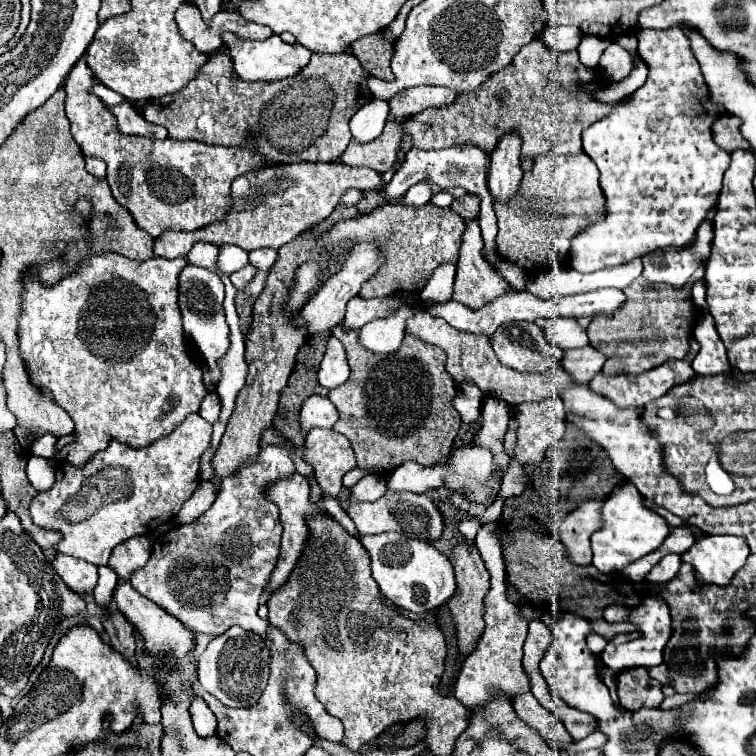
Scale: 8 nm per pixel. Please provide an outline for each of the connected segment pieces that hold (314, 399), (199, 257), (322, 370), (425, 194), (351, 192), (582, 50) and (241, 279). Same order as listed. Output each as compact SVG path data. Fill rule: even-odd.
M311 395L305 403L303 403L303 409L301 409L301 431L307 433L311 431L313 427L325 427L325 429L331 429L337 419L339 419L339 413L335 409L335 405L327 399L327 397L321 397L321 395Z
M197 241L193 245L193 249L189 251L187 259L195 265L201 267L215 267L215 255L219 253L219 247L215 243L207 243L207 241Z
M329 337L323 361L319 365L319 383L325 389L335 389L349 377L349 365L345 359L345 349L337 337Z
M417 183L417 185L413 185L413 187L401 197L401 203L407 205L407 207L423 207L423 205L429 203L429 199L431 199L431 189L429 189L429 185Z
M347 189L341 199L339 199L339 205L341 207L357 207L361 201L365 199L365 193L361 189Z
M583 37L581 45L579 45L579 59L583 61L583 65L597 69L603 49L605 49L603 37Z
M247 265L247 267L243 267L241 271L233 273L233 285L235 285L235 289L243 289L243 287L253 279L255 273L257 273L257 269L255 269L253 265Z

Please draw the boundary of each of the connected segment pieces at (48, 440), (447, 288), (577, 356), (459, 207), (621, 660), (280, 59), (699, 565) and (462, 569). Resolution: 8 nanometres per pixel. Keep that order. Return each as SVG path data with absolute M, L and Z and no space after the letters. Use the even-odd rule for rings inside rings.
M43 435L41 441L37 441L35 447L31 447L31 453L41 455L41 457L45 457L45 459L53 459L53 457L57 455L55 443L57 443L57 439L55 439L53 435Z
M441 265L431 279L427 281L425 289L421 291L421 301L425 303L443 303L451 301L453 295L453 277L455 277L455 265Z
M587 345L583 349L565 351L561 363L577 385L585 385L601 371L605 363L605 355L595 351L591 345Z
M465 193L465 195L457 197L451 203L451 211L457 213L457 215L461 215L465 221L469 221L469 219L475 219L479 215L479 203L481 203L481 197L479 195Z
M645 595L635 609L627 609L625 605L610 604L604 610L603 618L606 621L629 619L643 633L641 639L629 641L629 643L623 643L623 645L613 645L613 643L608 642L601 654L601 659L610 669L623 671L627 667L653 667L653 665L659 665L663 661L663 647L665 647L667 639L671 637L671 617L669 617L669 607L667 607L667 603L663 603L661 597L647 597Z
M223 33L223 43L227 45L227 49L231 53L235 73L243 81L275 81L275 79L291 77L299 69L303 69L311 59L311 51L307 47L303 47L299 43L289 45L279 35L271 35L265 41L243 41L243 39L235 37L233 33Z
M709 535L699 539L681 555L681 559L695 567L701 583L727 585L731 577L745 565L749 555L749 545L743 537Z
M455 533L455 545L453 545L453 553L451 553L451 565L455 569L455 575L457 575L457 595L453 595L449 599L449 609L453 613L453 619L455 619L455 625L457 625L457 641L459 641L459 651L461 655L469 655L479 637L483 635L483 627L485 627L485 621L483 621L483 611L485 611L485 595L491 587L489 579L489 571L485 567L485 561L477 549L475 543L469 543L465 535L461 533Z

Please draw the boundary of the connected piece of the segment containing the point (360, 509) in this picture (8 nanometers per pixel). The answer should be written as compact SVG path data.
M343 489L337 495L339 503L347 505L347 515L353 519L355 527L361 535L379 535L387 531L397 531L407 537L415 537L425 543L433 543L441 539L443 533L443 515L435 507L435 503L427 495L415 495L415 493L393 493L387 491L379 501L375 503L359 503L359 501L347 501L347 489Z

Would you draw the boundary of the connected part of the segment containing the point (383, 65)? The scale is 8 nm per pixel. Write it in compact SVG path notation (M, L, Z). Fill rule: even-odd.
M377 33L377 35L367 35L367 37L359 39L359 41L355 41L349 49L373 77L381 77L385 81L393 81L391 67L389 67L393 43L385 41Z

